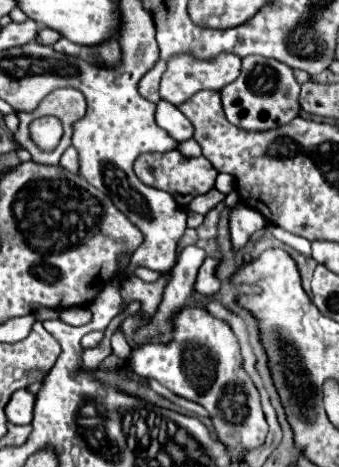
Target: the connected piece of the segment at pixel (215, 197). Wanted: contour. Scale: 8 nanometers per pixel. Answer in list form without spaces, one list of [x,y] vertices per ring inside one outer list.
[[[211,188],[209,192],[201,194],[201,196],[195,196],[189,204],[187,210],[193,210],[193,212],[199,212],[199,214],[207,214],[209,210],[213,210],[219,202],[225,200],[225,194],[221,194],[217,188]]]

